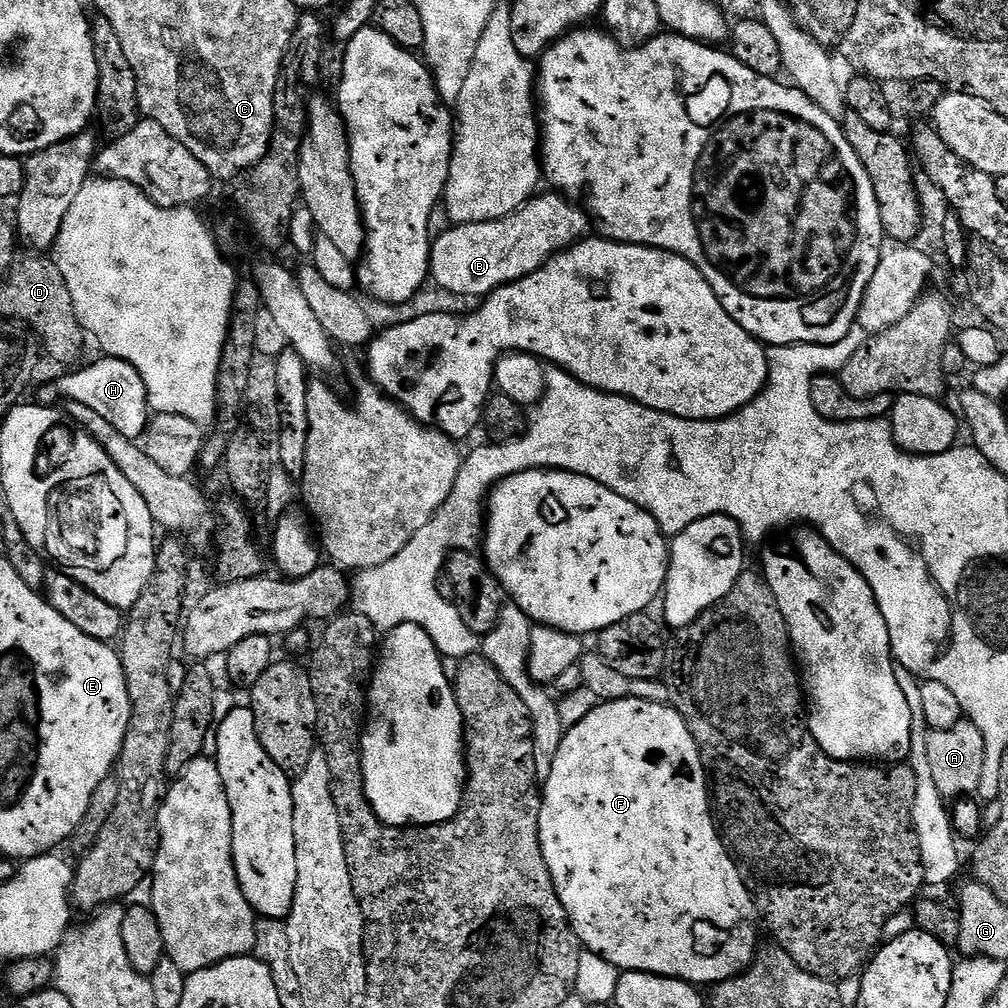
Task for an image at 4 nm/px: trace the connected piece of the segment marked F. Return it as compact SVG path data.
M627 696L621 700L605 700L595 705L576 725L569 727L562 738L562 746L558 746L558 758L554 758L554 766L550 770L550 778L542 781L542 799L540 802L540 845L542 846L542 854L546 858L546 866L550 870L550 878L554 882L554 890L558 894L558 898L562 902L562 906L568 915L568 921L572 924L572 928L576 931L577 938L580 939L581 945L587 951L598 954L602 958L606 958L606 962L610 962L615 968L621 972L649 972L655 976L669 976L675 980L685 980L688 984L697 986L715 986L726 982L730 978L740 976L750 965L752 959L756 956L756 949L760 932L756 929L756 920L758 924L758 913L756 903L750 894L750 890L746 886L746 882L742 882L742 874L738 870L738 866L732 861L732 855L726 850L720 834L716 830L716 822L712 819L712 805L710 803L710 789L708 787L708 775L704 773L704 763L702 762L702 754L698 750L698 742L694 742L694 734L690 734L690 726L686 726L686 722L682 718L682 714L671 703L659 704L658 702L642 702L642 698L634 698Z

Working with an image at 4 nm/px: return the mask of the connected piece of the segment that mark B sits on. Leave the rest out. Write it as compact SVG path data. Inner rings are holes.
M537 194L519 208L517 212L511 212L509 216L503 216L497 220L483 220L473 224L452 224L448 226L441 236L437 235L432 242L432 253L430 254L431 283L437 284L444 292L452 296L477 296L483 298L494 290L506 286L515 280L526 278L526 274L534 274L544 265L551 256L556 256L579 244L581 240L589 235L590 216L583 207L571 204L569 197L564 194L552 194L556 196L543 196Z

